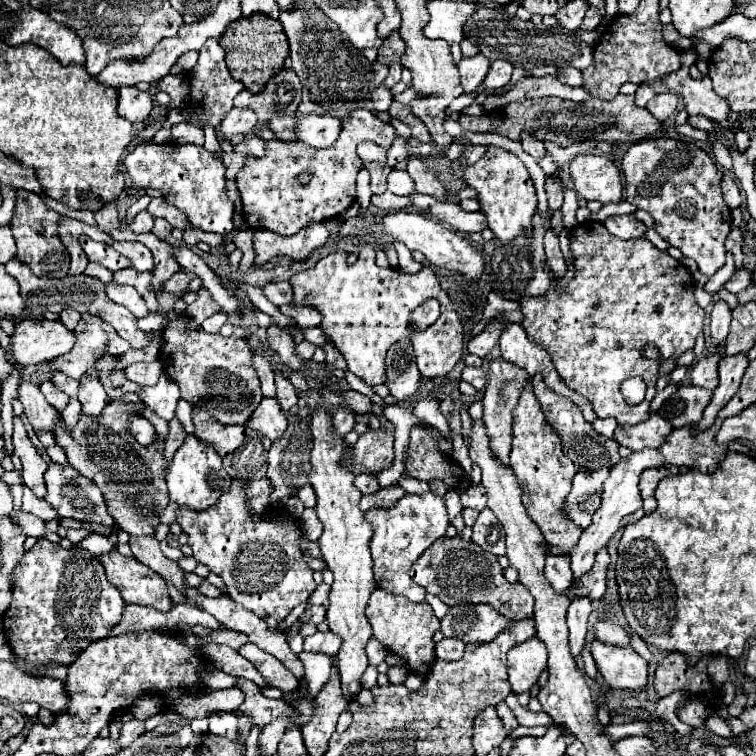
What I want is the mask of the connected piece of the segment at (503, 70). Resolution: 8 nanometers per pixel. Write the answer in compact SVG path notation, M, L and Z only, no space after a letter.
M495 60L495 62L491 62L489 74L481 82L481 88L487 88L487 90L503 88L505 84L509 84L511 74L513 74L513 64L511 62L507 62L507 60Z

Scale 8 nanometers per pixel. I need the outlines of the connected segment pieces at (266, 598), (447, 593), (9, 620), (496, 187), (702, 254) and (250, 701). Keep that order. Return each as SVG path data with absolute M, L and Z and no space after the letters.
M233 480L231 490L209 506L209 510L195 512L179 508L177 522L189 534L193 558L221 576L229 598L263 618L271 630L279 630L287 614L297 604L307 602L317 584L311 576L313 570L305 564L299 550L299 538L303 534L295 518L281 508L269 510L263 516L251 516L243 486L245 482Z
M459 536L435 540L413 564L411 578L429 594L439 596L447 606L455 604L491 604L501 614L513 620L527 620L533 616L533 596L519 582L511 584L503 578L503 568L497 556L485 552L475 542L465 542Z
M39 538L37 544L25 552L13 572L13 602L3 614L3 628L13 652L19 660L25 660L27 666L31 666L29 674L37 674L35 668L47 662L69 666L91 642L105 638L107 632L121 620L123 604L121 592L105 578L101 562L91 552L79 548L77 544L63 548L61 544Z
M489 146L479 162L461 164L459 160L451 160L449 170L463 178L467 186L477 190L477 200L481 204L479 212L485 214L487 226L499 244L509 244L517 236L531 238L531 220L537 212L537 196L525 164L515 154L497 146Z
M649 138L629 146L621 160L621 168L625 174L625 192L627 202L645 210L655 220L655 232L667 240L671 246L679 248L683 256L693 258L699 266L699 272L705 276L713 276L725 264L725 238L731 228L731 212L721 194L721 178L723 172L715 164L715 160L697 148L691 142L671 140L671 138Z
M237 678L237 688L245 694L245 702L239 706L241 714L251 714L257 726L267 726L273 718L289 714L289 704L283 700L271 700L263 696L261 688L247 678Z

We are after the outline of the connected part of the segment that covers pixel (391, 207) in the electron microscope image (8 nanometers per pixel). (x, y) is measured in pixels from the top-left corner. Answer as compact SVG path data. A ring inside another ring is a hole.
M383 192L383 194L373 194L371 196L371 204L377 206L381 212L395 212L395 210L403 210L409 204L407 196L395 196L393 192Z

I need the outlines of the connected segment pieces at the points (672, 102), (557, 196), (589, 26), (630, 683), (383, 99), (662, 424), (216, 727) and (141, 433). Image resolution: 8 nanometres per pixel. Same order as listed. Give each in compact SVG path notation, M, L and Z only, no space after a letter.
M663 92L663 94L657 94L655 98L651 98L651 102L647 102L647 110L657 118L657 120L667 120L671 114L675 114L677 110L677 96L671 94L671 92Z
M547 176L547 182L545 182L545 192L547 192L547 198L549 198L549 208L551 212L557 212L563 204L563 192L561 192L561 186L557 180L551 180Z
M589 4L589 10L585 12L585 18L583 18L583 24L581 24L581 30L595 30L599 24L601 24L603 16L601 12L597 10L597 6Z
M595 640L591 654L609 688L631 692L643 692L647 688L647 662L635 650L615 648Z
M379 86L375 92L371 93L372 109L384 112L389 110L391 102L393 102L393 94L385 88L385 86Z
M653 414L649 420L639 422L637 426L617 426L615 440L629 450L643 450L643 448L657 448L665 444L665 438L671 434L673 426L659 414Z
M225 710L209 712L209 732L235 740L237 738L237 714L225 712Z
M133 416L129 420L129 428L131 428L131 434L135 436L135 440L141 442L141 444L145 444L145 446L151 444L153 438L155 438L153 424L147 418L143 418L143 416Z

